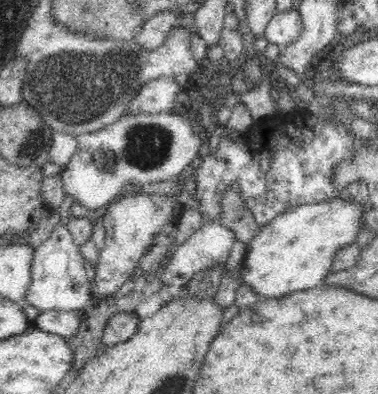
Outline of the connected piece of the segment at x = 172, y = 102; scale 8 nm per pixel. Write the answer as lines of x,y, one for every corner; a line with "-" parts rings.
161,77
146,82
132,98
131,115
158,114
178,109
179,84
171,77

